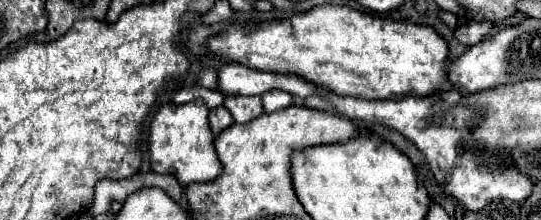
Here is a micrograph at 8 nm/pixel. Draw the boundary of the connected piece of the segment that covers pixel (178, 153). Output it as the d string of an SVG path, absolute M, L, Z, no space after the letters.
M191 100L187 104L163 104L151 122L151 170L159 174L175 174L183 186L219 178L223 164L215 152L215 136L209 128L207 116L209 108L203 104L203 100Z

